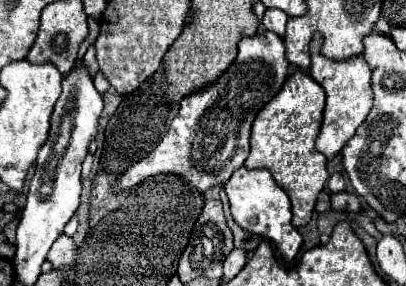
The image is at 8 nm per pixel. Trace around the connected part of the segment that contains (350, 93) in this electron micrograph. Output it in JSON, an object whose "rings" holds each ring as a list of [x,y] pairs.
{"rings":[[[316,34],[314,40],[310,42],[310,56],[312,56],[312,66],[310,66],[310,76],[324,88],[326,92],[326,110],[324,110],[324,120],[320,134],[316,138],[316,148],[322,152],[328,160],[332,160],[344,144],[354,136],[356,128],[366,120],[370,108],[372,108],[372,90],[370,90],[370,68],[366,66],[366,60],[362,56],[352,58],[352,60],[326,60],[320,52],[322,46],[322,36]]]}

